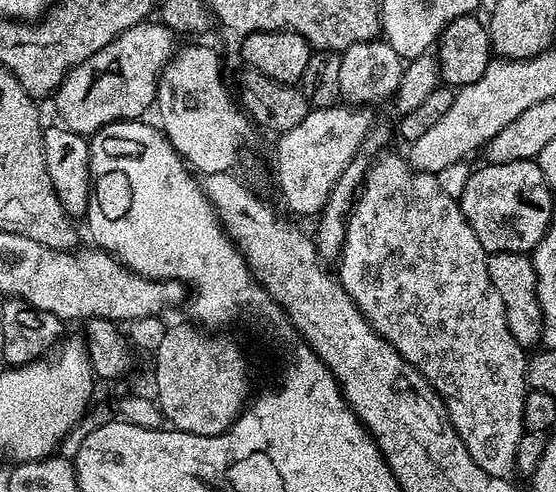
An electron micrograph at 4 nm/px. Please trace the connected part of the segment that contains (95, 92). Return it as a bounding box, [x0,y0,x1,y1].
[53,23,173,135]

